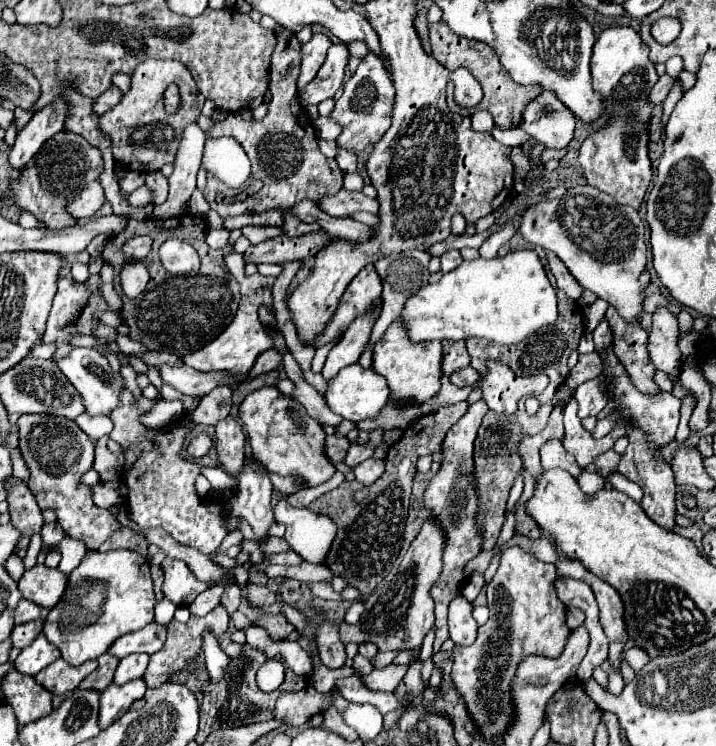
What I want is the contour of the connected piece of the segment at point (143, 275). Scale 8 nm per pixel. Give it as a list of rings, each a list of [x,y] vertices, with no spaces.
[[[128,263],[120,271],[120,283],[122,283],[122,293],[134,299],[146,289],[148,269],[142,263]]]

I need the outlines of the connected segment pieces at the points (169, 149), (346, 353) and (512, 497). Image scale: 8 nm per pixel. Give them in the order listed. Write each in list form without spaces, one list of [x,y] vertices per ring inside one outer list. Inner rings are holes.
[[[146,59],[132,73],[132,87],[124,93],[122,101],[100,117],[100,129],[112,137],[112,153],[116,163],[126,169],[150,173],[160,171],[166,163],[174,161],[174,153],[182,141],[186,125],[196,123],[202,113],[204,97],[192,79],[192,73],[186,65],[178,61],[160,61]],[[170,83],[180,87],[180,109],[176,113],[166,113],[164,109],[164,91]]]
[[[372,311],[372,313],[366,313],[352,321],[348,331],[342,335],[342,341],[338,341],[326,357],[326,363],[322,369],[322,375],[326,381],[336,377],[342,367],[348,367],[358,361],[376,319],[378,319],[378,311]]]
[[[521,469],[519,471],[519,473],[514,481],[514,484],[512,486],[512,489],[510,490],[508,501],[506,504],[507,513],[513,509],[514,505],[517,503],[517,501],[519,500],[519,498],[523,492],[524,481],[523,481],[523,477],[522,477],[522,472],[523,472],[523,469]]]

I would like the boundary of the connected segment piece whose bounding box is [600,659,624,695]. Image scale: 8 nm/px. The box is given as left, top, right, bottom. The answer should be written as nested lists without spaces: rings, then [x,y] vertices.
[[[606,659],[600,667],[602,667],[602,669],[606,671],[606,675],[608,675],[608,687],[606,687],[606,691],[612,693],[612,695],[620,695],[622,689],[624,689],[624,681],[622,681],[620,669],[614,669],[614,667],[610,665],[610,659]]]

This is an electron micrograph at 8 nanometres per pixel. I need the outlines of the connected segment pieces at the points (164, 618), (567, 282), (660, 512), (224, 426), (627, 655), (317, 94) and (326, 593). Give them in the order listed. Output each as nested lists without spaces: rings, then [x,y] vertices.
[[[162,597],[162,599],[156,601],[156,617],[154,617],[154,619],[156,619],[158,623],[168,623],[168,621],[172,619],[174,611],[176,611],[174,603],[170,603],[166,597]]]
[[[548,253],[548,263],[550,263],[550,271],[552,275],[556,277],[556,283],[558,287],[568,295],[572,297],[574,301],[578,301],[584,293],[584,289],[574,281],[574,277],[570,275],[570,271],[566,269],[566,265],[562,265],[562,261],[554,255],[554,253]]]
[[[630,429],[628,439],[630,443],[626,455],[620,461],[620,471],[626,477],[630,477],[630,481],[638,481],[638,485],[644,489],[644,499],[640,505],[646,511],[646,515],[654,523],[662,525],[664,529],[674,529],[676,527],[676,485],[674,485],[674,473],[670,465],[662,457],[660,449],[650,449],[650,445],[642,441],[642,433],[638,433],[638,429]]]
[[[232,417],[222,419],[216,425],[214,441],[220,469],[228,475],[238,475],[238,469],[242,469],[246,455],[246,435],[242,425]]]
[[[632,647],[632,649],[624,651],[624,659],[626,659],[628,665],[634,669],[634,673],[638,673],[638,671],[650,661],[650,657],[648,657],[640,647]]]
[[[342,41],[334,43],[330,47],[328,57],[326,57],[324,65],[320,67],[318,75],[310,81],[310,85],[306,85],[306,89],[302,89],[300,101],[318,105],[320,101],[324,101],[328,97],[334,97],[334,93],[342,85],[344,69],[348,65],[348,59],[350,59],[348,45],[342,45]]]
[[[318,581],[318,583],[308,583],[308,589],[312,591],[314,597],[320,599],[342,599],[340,593],[336,593],[330,585],[330,581]]]

